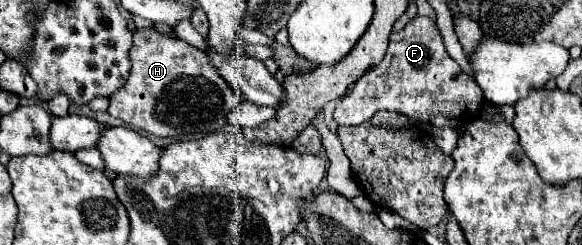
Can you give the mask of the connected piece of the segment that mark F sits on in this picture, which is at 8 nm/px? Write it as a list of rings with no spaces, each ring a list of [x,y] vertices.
[[[415,16],[401,32],[391,34],[387,68],[375,66],[361,76],[349,96],[335,108],[335,122],[341,126],[359,126],[377,110],[399,112],[407,118],[433,126],[461,128],[473,122],[483,108],[483,92],[479,86],[461,74],[459,64],[447,54],[441,32],[429,16]]]

